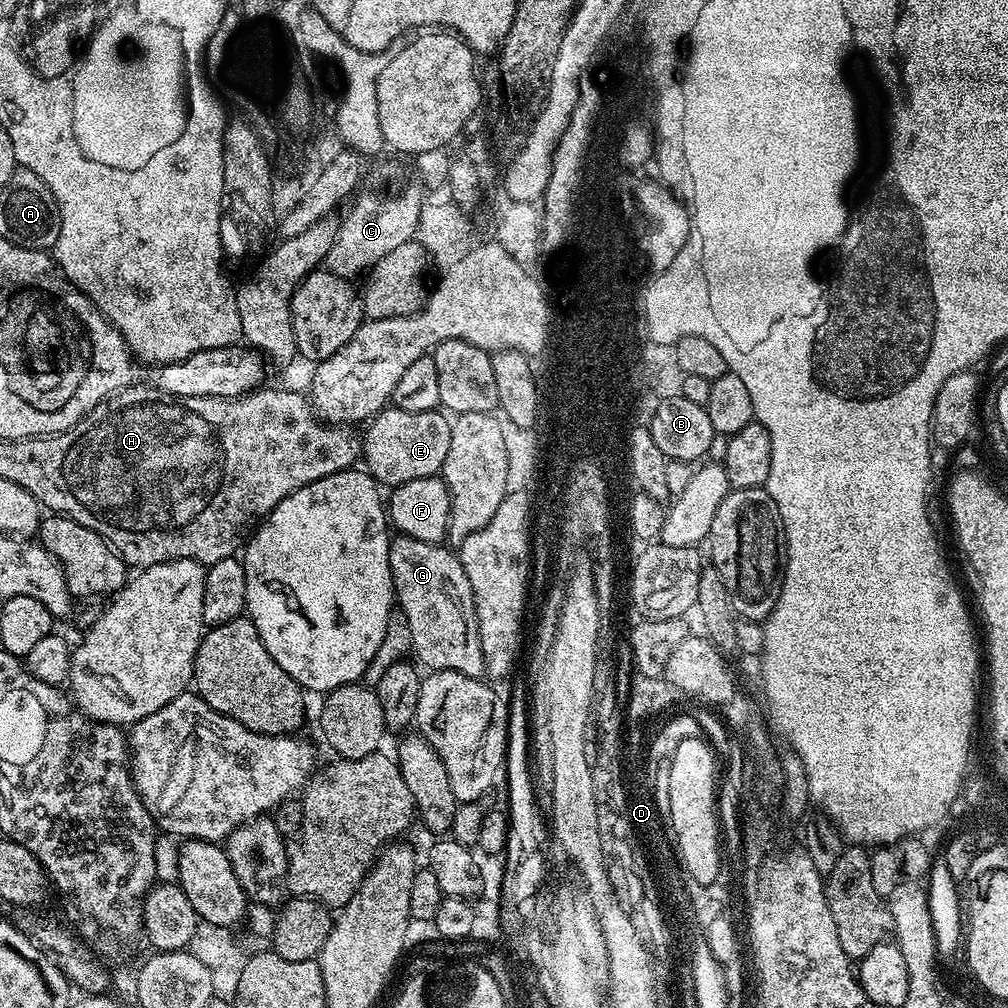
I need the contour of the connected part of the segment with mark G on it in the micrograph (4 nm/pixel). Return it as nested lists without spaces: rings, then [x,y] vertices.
[[[404,533],[395,535],[388,545],[393,593],[397,605],[406,614],[410,625],[412,652],[415,659],[429,671],[453,669],[467,676],[481,677],[485,671],[482,654],[481,634],[478,630],[477,612],[474,606],[473,587],[459,555],[447,545],[422,543],[420,539],[410,538]]]

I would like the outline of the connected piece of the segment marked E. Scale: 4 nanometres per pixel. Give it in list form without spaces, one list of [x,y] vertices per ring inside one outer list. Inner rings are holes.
[[[388,406],[376,414],[363,433],[361,453],[365,469],[382,486],[395,488],[418,478],[437,475],[450,450],[451,419],[440,410],[404,411]]]

